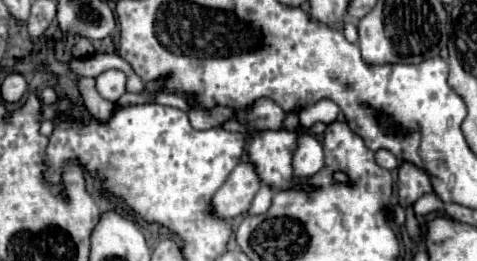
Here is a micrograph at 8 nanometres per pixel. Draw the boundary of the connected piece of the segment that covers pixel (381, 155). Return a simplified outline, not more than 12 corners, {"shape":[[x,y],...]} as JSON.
{"shape":[[386,149],[376,151],[376,163],[394,171],[398,167],[396,157]]}

